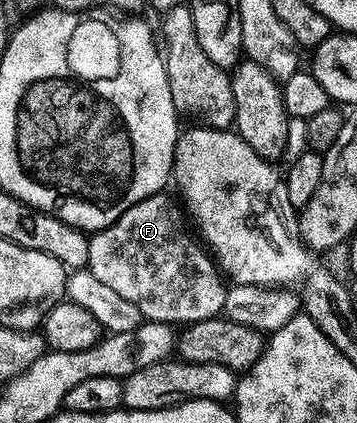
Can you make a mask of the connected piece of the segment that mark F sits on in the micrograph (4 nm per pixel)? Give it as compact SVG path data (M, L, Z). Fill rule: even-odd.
M151 195L121 213L113 225L94 232L87 267L97 281L137 305L144 320L186 325L214 319L223 310L228 284L216 260L183 228L180 204L165 196Z

